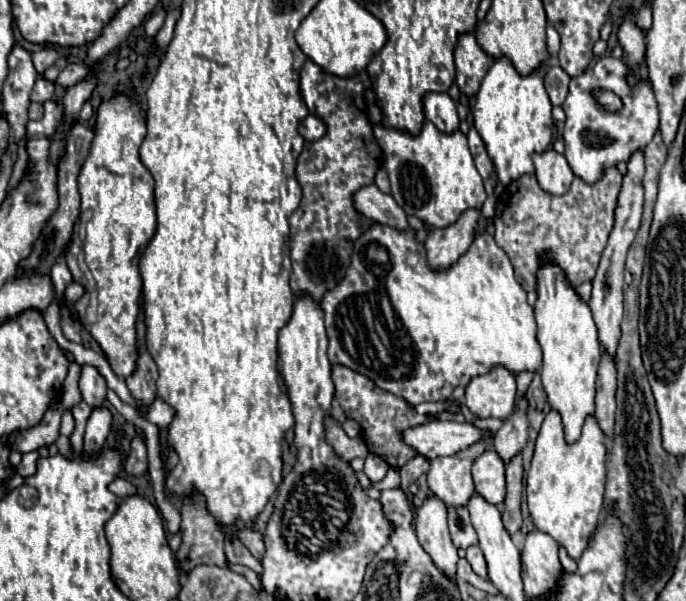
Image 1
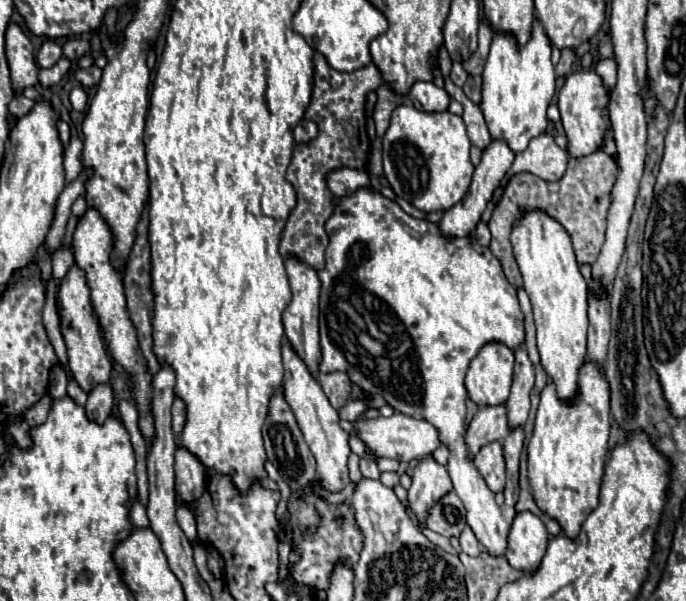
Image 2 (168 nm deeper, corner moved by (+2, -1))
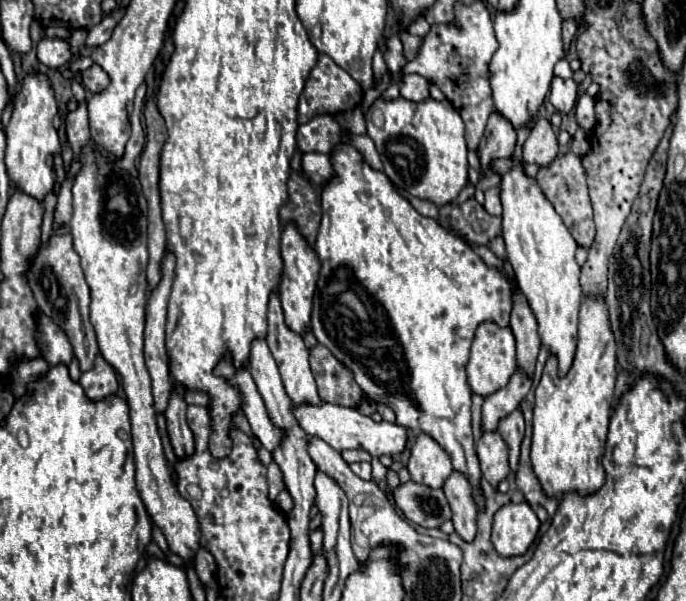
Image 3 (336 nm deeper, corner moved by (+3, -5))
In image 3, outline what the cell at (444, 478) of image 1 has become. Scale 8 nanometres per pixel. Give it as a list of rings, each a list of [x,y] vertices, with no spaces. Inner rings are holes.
[[[516,370],[506,388],[488,396],[482,406],[482,432],[496,432],[500,420],[518,408],[518,404],[530,390],[530,384],[532,380],[528,380],[522,370]]]

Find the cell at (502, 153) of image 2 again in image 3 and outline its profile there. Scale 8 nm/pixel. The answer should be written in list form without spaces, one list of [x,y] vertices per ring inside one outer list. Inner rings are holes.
[[[494,112],[488,120],[488,126],[478,146],[478,158],[480,158],[480,170],[482,170],[480,178],[484,178],[488,170],[492,170],[492,162],[496,158],[510,158],[514,152],[514,144],[516,144],[514,126],[506,118]]]

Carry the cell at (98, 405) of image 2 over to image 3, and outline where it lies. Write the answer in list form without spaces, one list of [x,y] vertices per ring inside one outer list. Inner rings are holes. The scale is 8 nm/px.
[[[98,356],[94,368],[80,376],[80,386],[92,402],[100,402],[118,392],[118,378],[114,368],[102,356]]]

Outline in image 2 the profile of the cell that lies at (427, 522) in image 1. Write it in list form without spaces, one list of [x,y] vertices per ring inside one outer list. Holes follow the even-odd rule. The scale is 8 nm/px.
[[[431,456],[417,460],[413,468],[413,484],[409,488],[409,506],[417,512],[419,520],[425,522],[425,510],[429,510],[429,502],[437,502],[441,494],[451,490],[451,478],[447,468],[435,462]]]

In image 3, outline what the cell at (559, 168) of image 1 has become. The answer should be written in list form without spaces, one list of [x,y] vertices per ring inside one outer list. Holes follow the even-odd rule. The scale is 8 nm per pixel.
[[[538,118],[528,140],[524,142],[524,162],[538,164],[540,168],[544,168],[544,166],[550,166],[552,158],[556,156],[558,156],[556,134],[548,120]]]

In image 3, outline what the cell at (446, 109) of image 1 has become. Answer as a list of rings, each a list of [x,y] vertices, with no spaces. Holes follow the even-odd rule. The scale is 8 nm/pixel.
[[[404,74],[400,80],[400,96],[408,98],[410,102],[424,102],[430,96],[428,80],[420,74]]]

